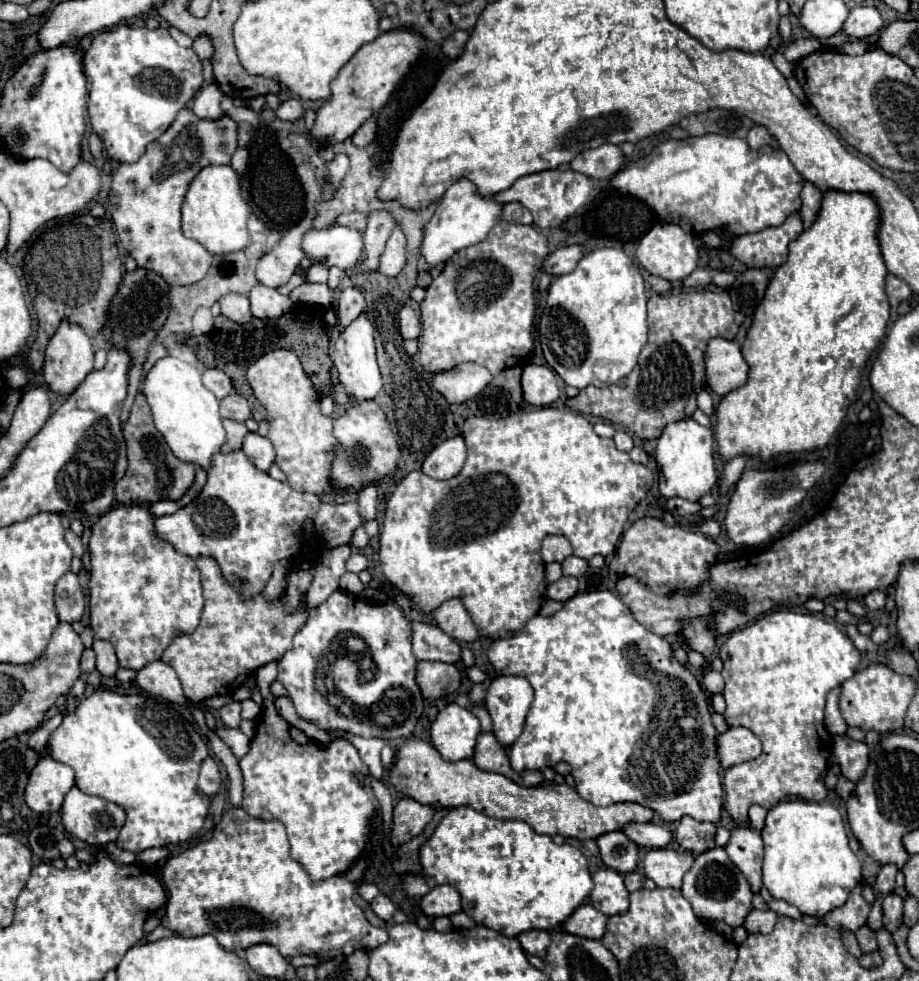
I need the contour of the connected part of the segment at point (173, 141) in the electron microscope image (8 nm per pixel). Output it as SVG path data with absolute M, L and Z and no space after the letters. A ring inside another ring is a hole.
M181 108L177 112L173 126L169 126L169 130L165 130L165 134L161 138L151 142L145 148L145 154L141 154L141 158L137 162L121 164L117 168L117 172L113 174L111 192L109 192L109 200L107 200L107 212L121 238L121 244L125 246L125 250L135 258L135 262L141 268L161 274L169 286L195 284L195 282L203 280L209 272L209 266L213 260L209 250L205 250L205 246L201 246L199 242L185 238L181 232L181 204L183 204L183 198L187 194L191 180L205 166L229 164L235 150L237 150L237 122L233 118L229 118L227 114L221 114L221 118L217 118L217 120L197 118L191 108Z

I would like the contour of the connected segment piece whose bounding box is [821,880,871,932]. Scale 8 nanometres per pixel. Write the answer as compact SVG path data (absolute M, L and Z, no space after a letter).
M861 880L853 888L853 894L849 896L849 900L843 906L839 906L837 910L831 910L829 914L825 914L821 918L821 922L831 926L831 928L845 928L849 932L857 932L861 926L865 926L867 914L871 910L871 904L867 904L863 900L863 896L861 896L863 886L865 886L865 880Z

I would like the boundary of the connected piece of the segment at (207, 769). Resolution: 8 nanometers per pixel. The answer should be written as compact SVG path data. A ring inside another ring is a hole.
M207 758L201 766L201 772L199 772L199 792L213 798L217 794L221 786L221 776L219 776L219 768L215 764L213 758Z

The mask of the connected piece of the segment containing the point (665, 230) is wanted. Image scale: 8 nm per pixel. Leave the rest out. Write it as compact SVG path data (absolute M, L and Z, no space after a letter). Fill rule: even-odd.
M661 222L661 224L653 226L653 230L649 230L649 234L645 234L645 238L641 238L641 242L637 246L637 260L641 262L641 266L647 272L661 276L669 282L675 282L675 280L687 278L697 268L699 250L693 244L693 236L687 234L681 226Z

